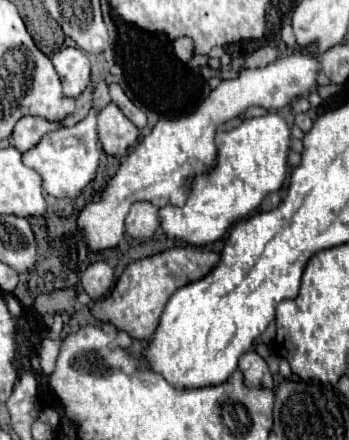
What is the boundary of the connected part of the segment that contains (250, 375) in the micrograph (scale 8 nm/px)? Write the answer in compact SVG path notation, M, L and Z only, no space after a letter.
M256 351L244 353L238 361L238 369L244 373L244 383L248 387L272 389L272 375L268 371L268 365Z

